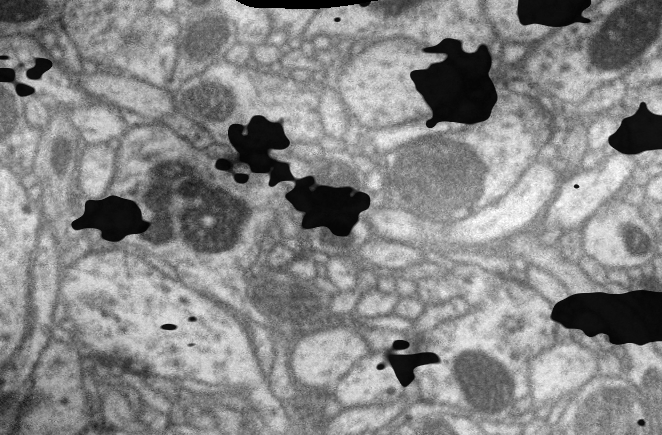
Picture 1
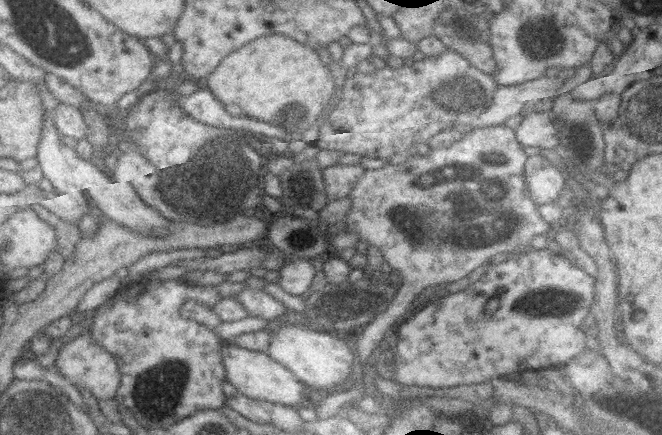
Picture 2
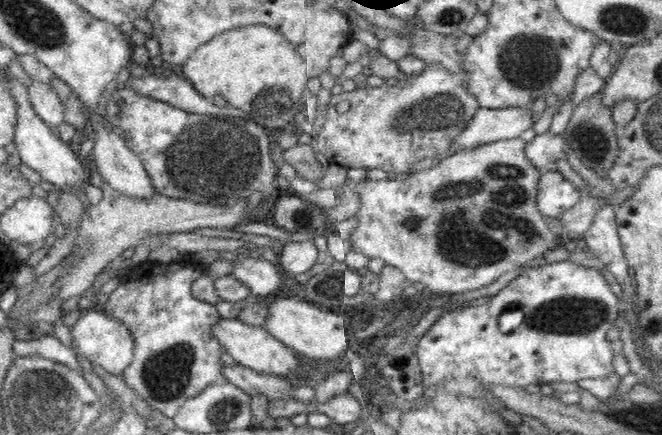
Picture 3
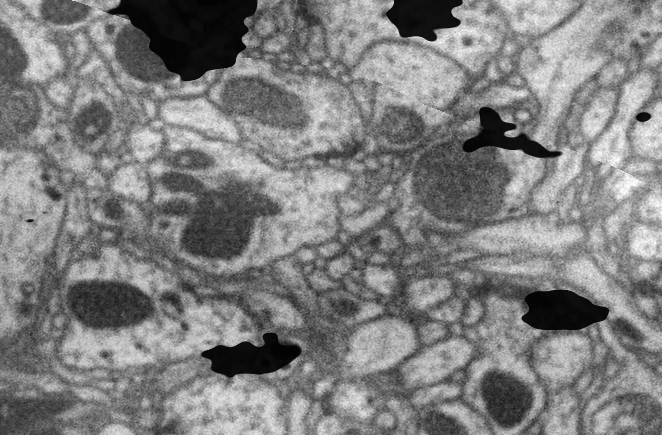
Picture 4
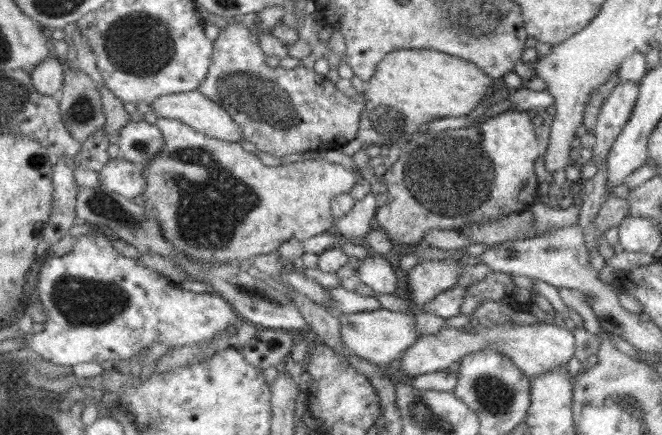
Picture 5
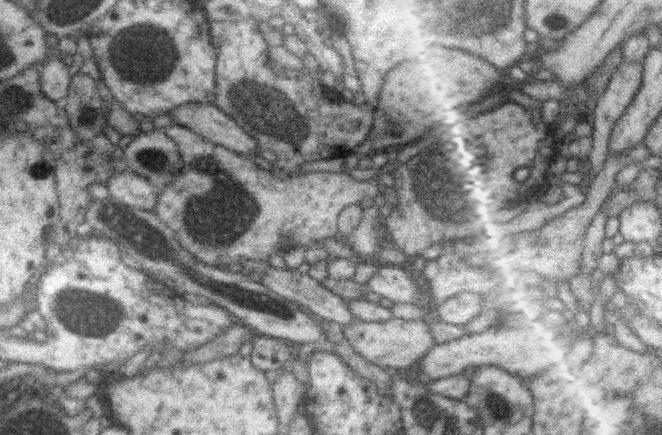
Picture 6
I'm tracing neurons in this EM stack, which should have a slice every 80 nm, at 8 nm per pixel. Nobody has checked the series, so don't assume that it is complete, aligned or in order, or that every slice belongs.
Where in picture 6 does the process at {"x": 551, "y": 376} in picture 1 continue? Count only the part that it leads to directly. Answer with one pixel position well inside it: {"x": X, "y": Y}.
{"x": 527, "y": 352}

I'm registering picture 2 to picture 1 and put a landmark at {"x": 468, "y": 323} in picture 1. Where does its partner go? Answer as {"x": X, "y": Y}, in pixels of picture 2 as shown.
{"x": 178, "y": 327}

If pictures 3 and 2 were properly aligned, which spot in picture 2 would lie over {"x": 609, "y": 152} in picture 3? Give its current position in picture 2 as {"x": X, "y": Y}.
{"x": 590, "y": 139}

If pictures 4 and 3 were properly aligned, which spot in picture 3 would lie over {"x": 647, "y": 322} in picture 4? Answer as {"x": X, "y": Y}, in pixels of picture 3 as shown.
{"x": 24, "y": 300}

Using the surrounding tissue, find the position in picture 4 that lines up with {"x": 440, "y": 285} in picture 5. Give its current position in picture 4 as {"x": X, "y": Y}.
{"x": 454, "y": 290}

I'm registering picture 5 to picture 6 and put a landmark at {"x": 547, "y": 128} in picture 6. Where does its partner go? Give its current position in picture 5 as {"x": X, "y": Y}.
{"x": 550, "y": 137}

